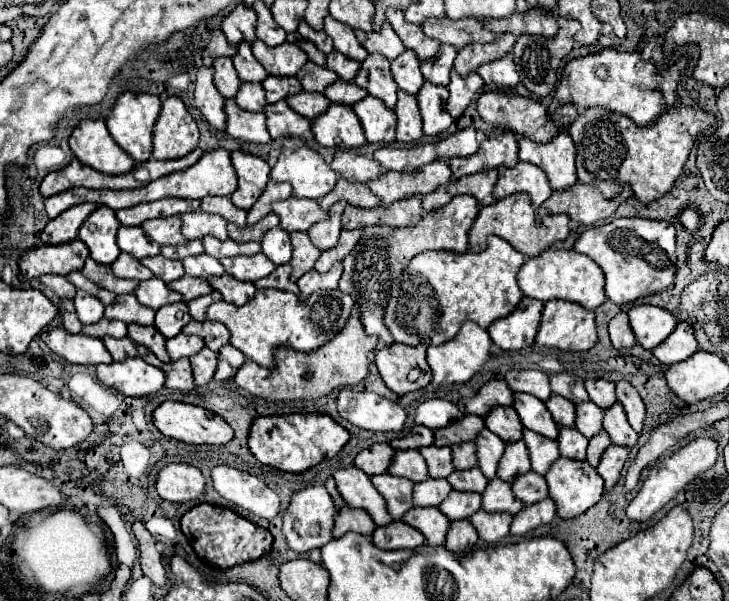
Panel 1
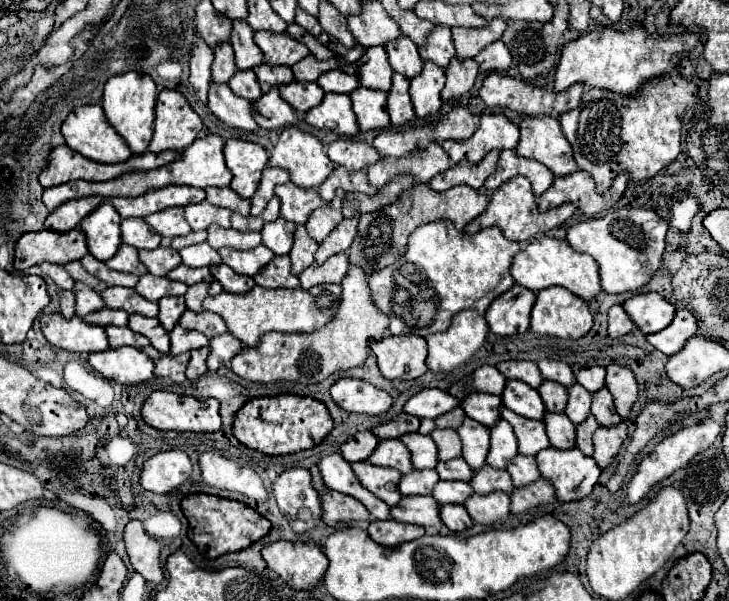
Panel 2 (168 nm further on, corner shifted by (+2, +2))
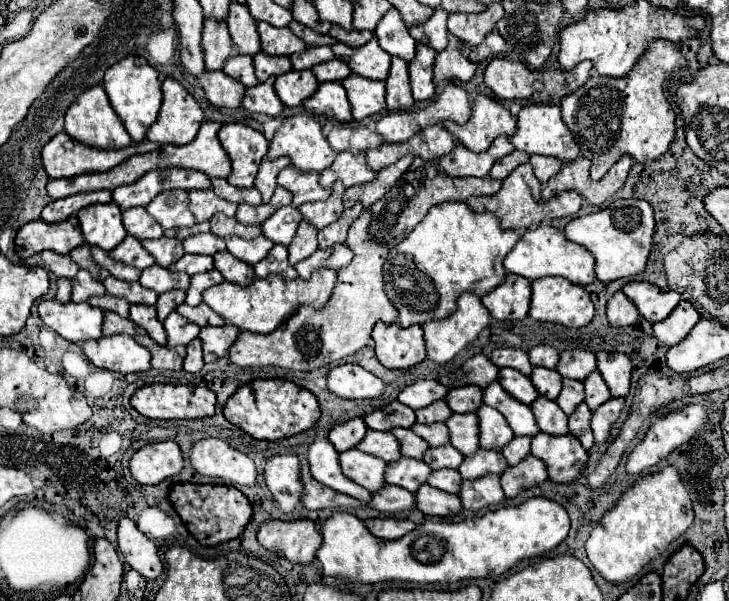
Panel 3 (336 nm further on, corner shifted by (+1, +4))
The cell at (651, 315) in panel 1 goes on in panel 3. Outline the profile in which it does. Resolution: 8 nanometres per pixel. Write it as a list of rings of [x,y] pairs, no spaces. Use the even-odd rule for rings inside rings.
[[[631,281],[623,287],[623,293],[637,305],[639,313],[651,321],[663,321],[679,305],[681,295],[675,291],[661,291],[657,285],[647,281]]]

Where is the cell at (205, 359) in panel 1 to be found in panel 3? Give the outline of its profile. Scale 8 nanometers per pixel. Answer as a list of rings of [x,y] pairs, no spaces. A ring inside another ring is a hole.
[[[195,339],[187,345],[187,355],[185,355],[185,363],[183,369],[189,373],[199,373],[203,369],[203,353],[201,353],[201,341]]]

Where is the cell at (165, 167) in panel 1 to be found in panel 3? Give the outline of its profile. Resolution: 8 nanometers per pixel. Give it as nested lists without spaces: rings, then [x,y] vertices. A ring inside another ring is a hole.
[[[65,131],[57,133],[45,147],[43,147],[43,167],[47,171],[47,175],[51,179],[61,179],[61,177],[75,177],[75,175],[81,175],[81,173],[91,173],[91,171],[109,171],[111,167],[123,163],[125,159],[129,159],[131,155],[143,155],[143,153],[149,153],[149,151],[155,151],[159,145],[149,141],[149,139],[143,139],[139,143],[133,143],[133,145],[127,145],[123,149],[95,149],[95,147],[89,147],[89,145],[83,145],[75,139],[71,139]]]

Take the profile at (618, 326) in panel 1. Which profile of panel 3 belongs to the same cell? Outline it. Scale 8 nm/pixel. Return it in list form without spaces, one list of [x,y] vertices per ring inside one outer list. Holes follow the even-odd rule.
[[[617,291],[609,301],[607,301],[607,319],[613,327],[625,327],[633,325],[639,317],[637,307],[627,299],[623,291]]]

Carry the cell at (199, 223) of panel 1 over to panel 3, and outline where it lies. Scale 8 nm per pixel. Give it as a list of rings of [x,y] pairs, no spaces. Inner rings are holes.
[[[193,189],[189,193],[189,209],[191,209],[191,213],[195,215],[197,221],[209,221],[211,215],[217,213],[217,211],[233,217],[237,205],[231,203],[231,201],[225,201],[225,199],[217,197],[213,193],[213,189],[205,189],[205,191]]]

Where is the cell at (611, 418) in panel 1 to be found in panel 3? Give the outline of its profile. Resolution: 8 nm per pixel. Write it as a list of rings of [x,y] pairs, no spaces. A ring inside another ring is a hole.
[[[593,371],[585,381],[585,403],[589,405],[589,409],[597,409],[599,405],[603,405],[607,399],[611,399],[611,393],[603,381],[603,377],[599,375],[599,371]]]

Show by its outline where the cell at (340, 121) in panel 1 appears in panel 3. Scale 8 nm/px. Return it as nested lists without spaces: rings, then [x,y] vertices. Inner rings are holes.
[[[331,81],[331,83],[321,83],[317,91],[303,101],[305,109],[323,115],[327,119],[337,119],[341,123],[351,121],[351,105],[345,93],[345,87],[341,81]]]

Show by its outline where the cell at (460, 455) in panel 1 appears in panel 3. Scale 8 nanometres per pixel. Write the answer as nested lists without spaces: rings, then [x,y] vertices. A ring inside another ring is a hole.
[[[415,423],[411,429],[413,429],[419,437],[423,437],[423,439],[429,443],[429,447],[439,447],[439,445],[449,443],[449,433],[447,433],[445,423],[431,423],[431,425]]]

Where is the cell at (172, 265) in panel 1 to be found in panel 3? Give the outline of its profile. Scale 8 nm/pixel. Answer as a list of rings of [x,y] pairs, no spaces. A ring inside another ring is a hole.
[[[167,237],[145,239],[141,241],[141,245],[155,257],[155,263],[161,267],[169,267],[173,261],[177,261],[185,253],[179,239],[167,239]]]

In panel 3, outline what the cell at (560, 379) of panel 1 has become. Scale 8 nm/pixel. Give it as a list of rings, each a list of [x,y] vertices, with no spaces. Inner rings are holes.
[[[537,345],[537,347],[529,349],[529,361],[535,367],[555,369],[555,363],[559,361],[559,351],[549,345]]]

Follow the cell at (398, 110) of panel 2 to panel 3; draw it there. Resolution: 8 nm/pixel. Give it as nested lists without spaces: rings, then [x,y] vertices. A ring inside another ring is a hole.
[[[393,57],[385,85],[387,85],[387,109],[389,111],[409,109],[413,105],[407,61],[403,61],[401,57]]]

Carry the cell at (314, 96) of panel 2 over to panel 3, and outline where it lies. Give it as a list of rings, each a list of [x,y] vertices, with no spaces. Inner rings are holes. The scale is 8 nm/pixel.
[[[309,69],[307,71],[289,71],[275,79],[275,91],[279,99],[283,101],[283,105],[287,107],[301,105],[307,97],[311,97],[311,93],[315,93],[317,87],[319,83]]]

